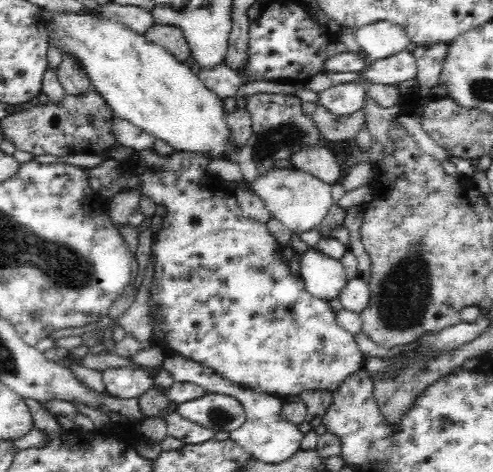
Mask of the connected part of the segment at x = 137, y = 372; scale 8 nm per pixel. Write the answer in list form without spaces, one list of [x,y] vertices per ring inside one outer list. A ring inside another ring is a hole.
[[[138,367],[110,368],[101,373],[107,395],[119,399],[137,399],[155,387],[148,372]]]

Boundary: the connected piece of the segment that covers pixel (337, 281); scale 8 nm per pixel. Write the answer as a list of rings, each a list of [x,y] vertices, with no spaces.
[[[312,247],[300,258],[300,276],[306,291],[312,297],[328,302],[339,298],[349,282],[340,261],[325,256]]]

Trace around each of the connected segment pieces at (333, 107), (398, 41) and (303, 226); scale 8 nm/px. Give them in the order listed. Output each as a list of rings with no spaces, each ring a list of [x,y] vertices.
[[[356,81],[340,83],[319,93],[318,105],[326,107],[332,114],[352,114],[363,108],[368,93]]]
[[[390,21],[373,22],[355,29],[356,41],[362,52],[371,60],[394,56],[410,43],[409,36],[402,25]]]
[[[296,168],[274,169],[257,178],[257,181],[246,184],[264,201],[271,218],[276,218],[295,233],[318,229],[318,225],[332,206],[332,187]]]

